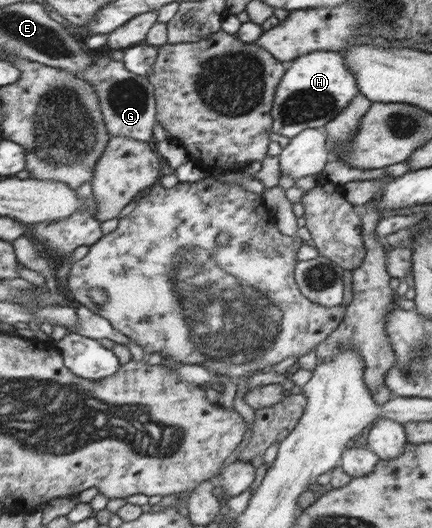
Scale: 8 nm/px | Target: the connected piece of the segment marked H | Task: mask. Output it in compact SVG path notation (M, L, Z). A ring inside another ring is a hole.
M312 51L308 55L301 55L290 62L288 70L276 86L275 104L271 110L272 133L292 138L302 130L322 130L324 125L347 107L357 93L359 88L351 72L344 68L339 53Z

